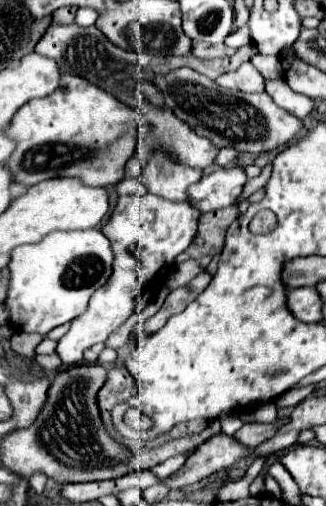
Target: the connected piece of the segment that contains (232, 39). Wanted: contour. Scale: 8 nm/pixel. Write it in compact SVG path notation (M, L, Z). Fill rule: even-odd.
M243 26L241 30L229 34L227 40L225 40L225 44L231 46L231 48L239 48L239 46L249 44L249 42L251 42L251 40L249 40L249 28L247 28L247 26Z

